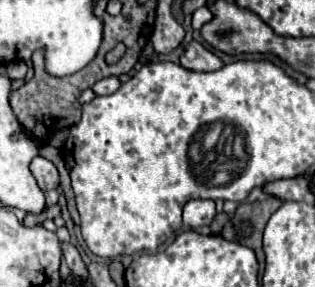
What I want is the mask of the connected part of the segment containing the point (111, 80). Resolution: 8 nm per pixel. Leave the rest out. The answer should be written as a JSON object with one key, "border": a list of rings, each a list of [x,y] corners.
{"border":[[[106,77],[106,79],[98,81],[92,89],[96,95],[112,95],[120,89],[120,79],[118,77]]]}

